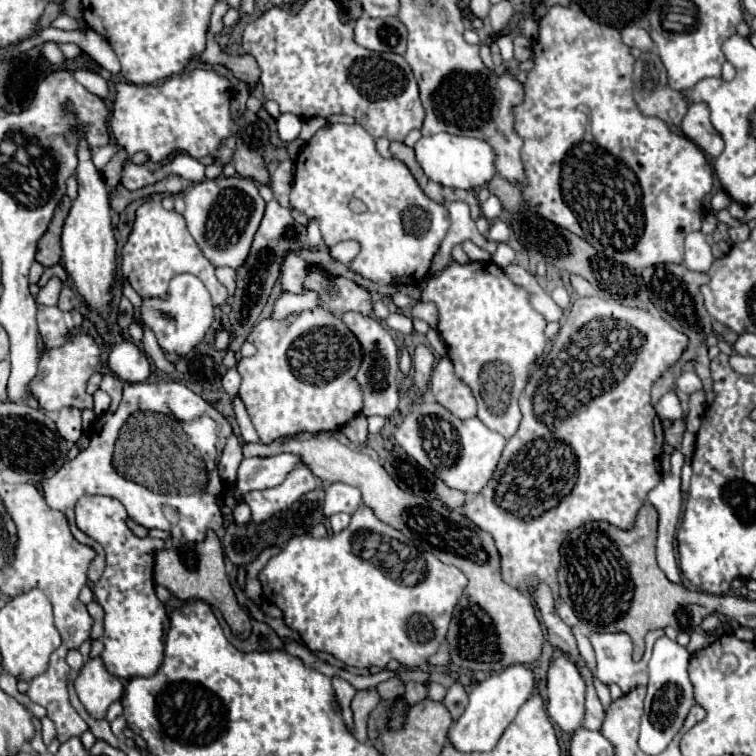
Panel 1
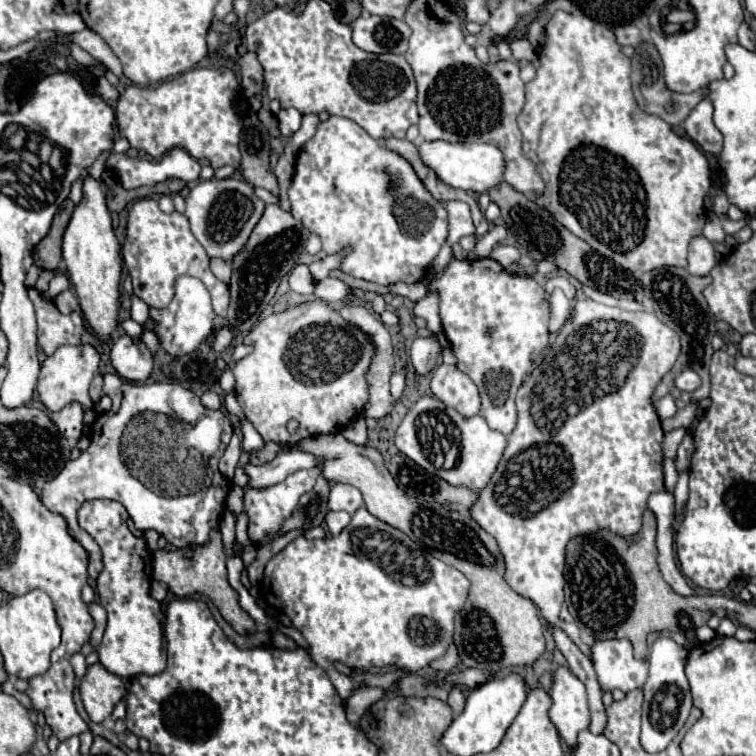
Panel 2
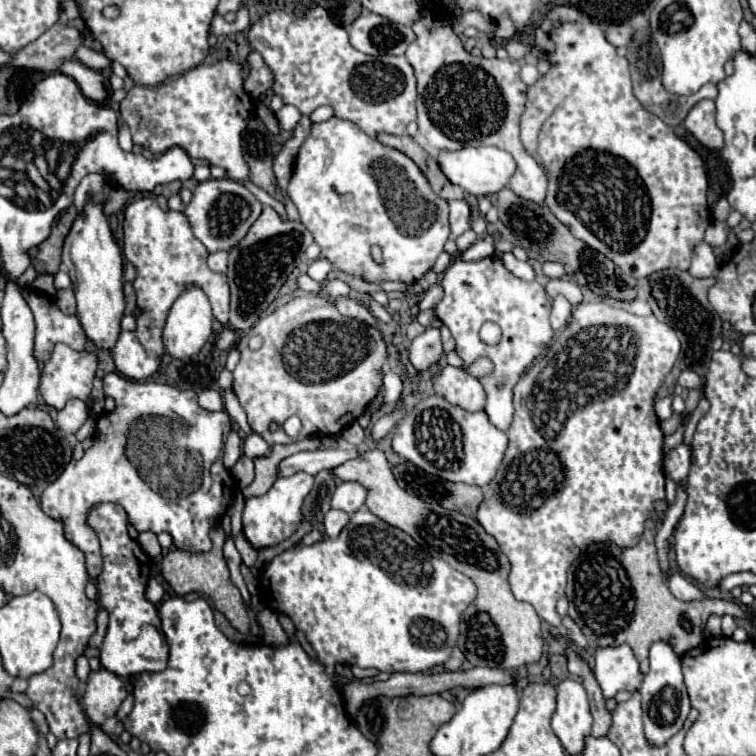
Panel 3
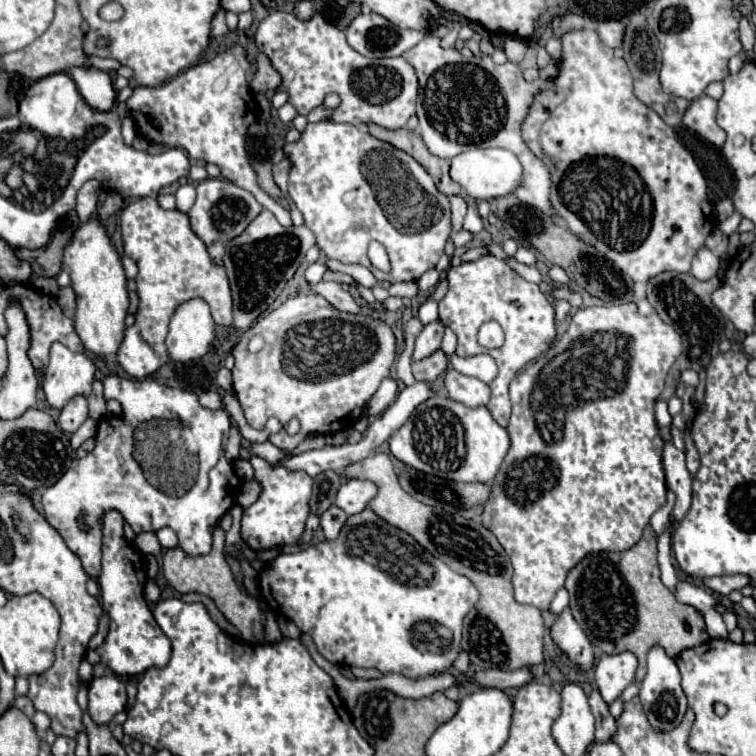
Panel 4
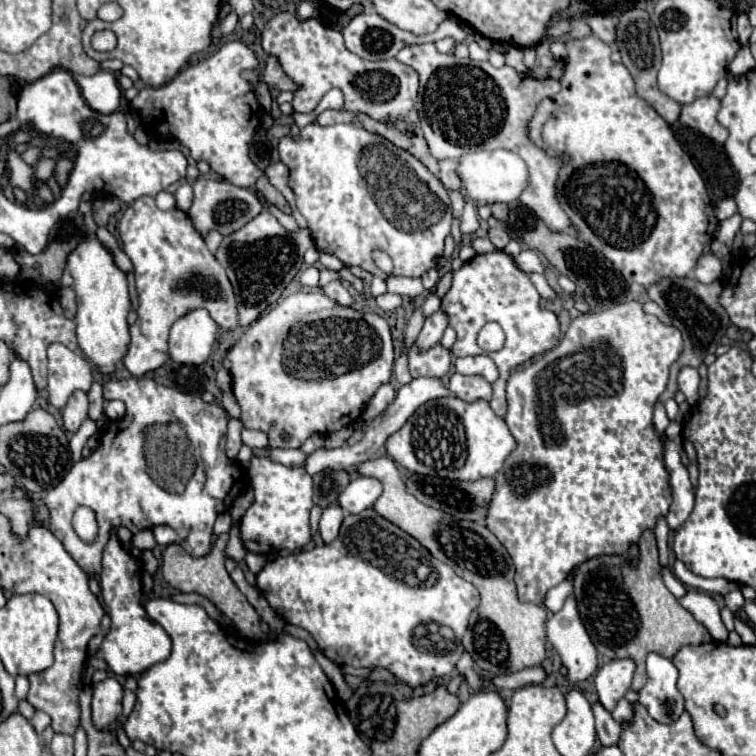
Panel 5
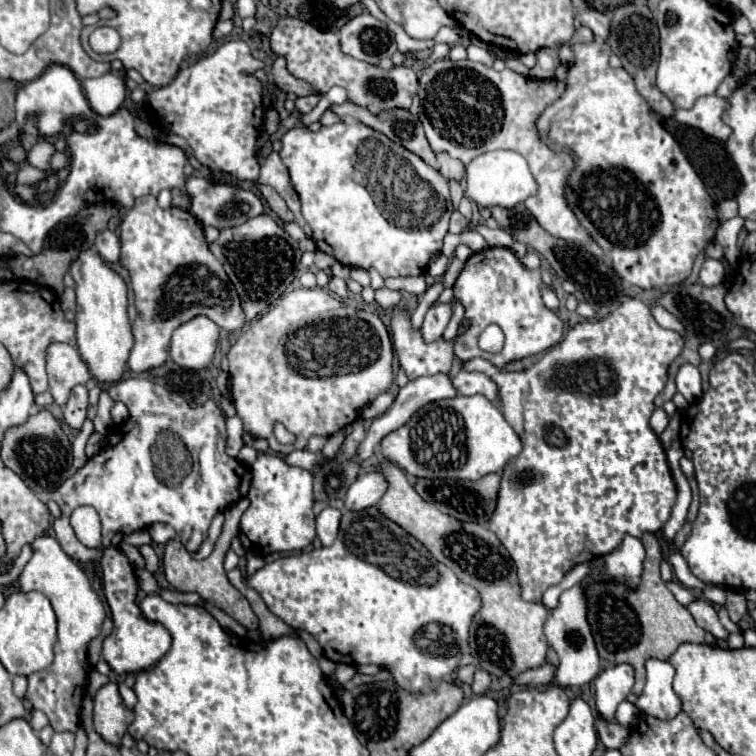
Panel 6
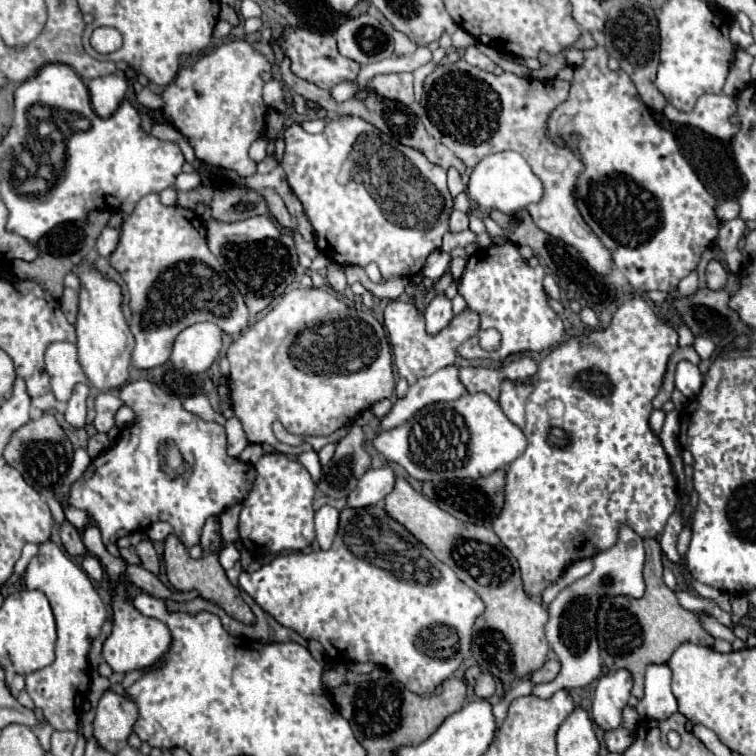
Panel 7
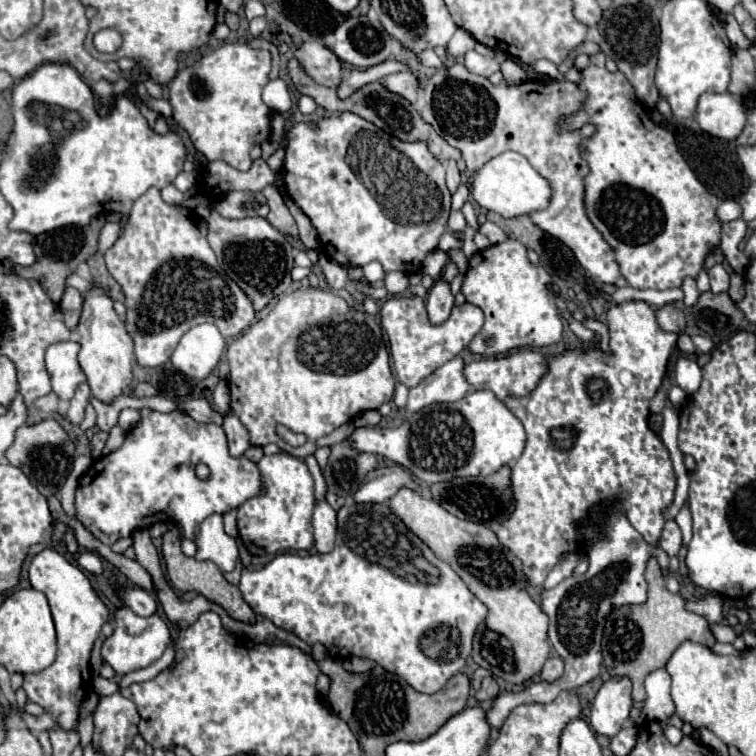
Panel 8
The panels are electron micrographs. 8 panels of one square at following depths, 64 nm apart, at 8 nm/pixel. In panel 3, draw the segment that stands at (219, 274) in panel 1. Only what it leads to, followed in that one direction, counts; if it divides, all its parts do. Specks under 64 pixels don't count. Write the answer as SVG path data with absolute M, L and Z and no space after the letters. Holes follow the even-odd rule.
M218 250L218 252L212 252L208 256L208 266L212 270L220 270L220 272L226 272L226 262L228 262L228 252L226 250Z

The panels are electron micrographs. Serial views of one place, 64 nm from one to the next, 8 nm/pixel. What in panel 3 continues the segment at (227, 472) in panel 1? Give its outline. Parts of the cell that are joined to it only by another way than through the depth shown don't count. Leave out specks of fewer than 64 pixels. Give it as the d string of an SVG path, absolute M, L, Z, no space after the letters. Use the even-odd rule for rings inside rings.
M232 430L232 432L230 432L230 436L228 436L228 440L226 440L226 446L224 446L224 466L226 466L228 470L236 464L236 460L238 460L238 458L240 458L240 454L242 454L240 444L242 444L240 436Z

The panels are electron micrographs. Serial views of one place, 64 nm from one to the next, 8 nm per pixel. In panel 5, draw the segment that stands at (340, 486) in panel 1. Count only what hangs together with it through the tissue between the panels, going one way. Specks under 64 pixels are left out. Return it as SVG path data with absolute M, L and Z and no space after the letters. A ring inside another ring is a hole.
M356 476L340 494L340 506L350 514L360 514L366 508L372 508L382 494L382 482L370 476Z

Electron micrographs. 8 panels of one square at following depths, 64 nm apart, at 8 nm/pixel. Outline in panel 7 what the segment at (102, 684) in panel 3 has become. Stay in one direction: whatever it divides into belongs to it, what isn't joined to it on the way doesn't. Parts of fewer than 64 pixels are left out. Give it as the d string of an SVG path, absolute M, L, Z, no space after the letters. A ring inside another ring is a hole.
M106 690L98 702L94 718L94 738L104 750L118 754L126 744L138 720L138 708L132 700Z

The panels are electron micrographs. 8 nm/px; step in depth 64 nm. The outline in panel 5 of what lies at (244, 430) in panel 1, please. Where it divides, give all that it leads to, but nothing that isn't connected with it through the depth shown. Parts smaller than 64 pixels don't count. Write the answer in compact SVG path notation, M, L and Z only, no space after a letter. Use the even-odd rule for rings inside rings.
M270 448L270 458L284 466L304 466L304 458L308 458L308 454L304 454L302 450L272 450Z

